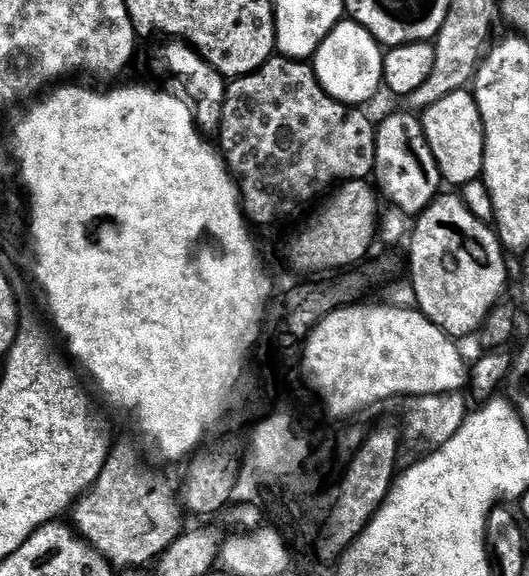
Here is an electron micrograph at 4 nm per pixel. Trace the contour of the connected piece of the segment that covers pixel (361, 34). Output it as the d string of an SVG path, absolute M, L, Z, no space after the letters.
M343 20L322 41L313 55L314 73L320 84L338 102L355 108L361 107L378 89L383 89L386 76L384 47L370 34L368 28L353 20Z

